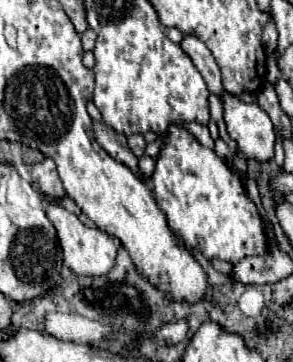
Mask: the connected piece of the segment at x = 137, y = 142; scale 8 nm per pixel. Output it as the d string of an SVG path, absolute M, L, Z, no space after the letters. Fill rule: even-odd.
M134 134L134 136L128 136L128 144L132 148L132 152L140 158L144 156L144 150L146 150L146 142L144 142L144 136L142 134Z

